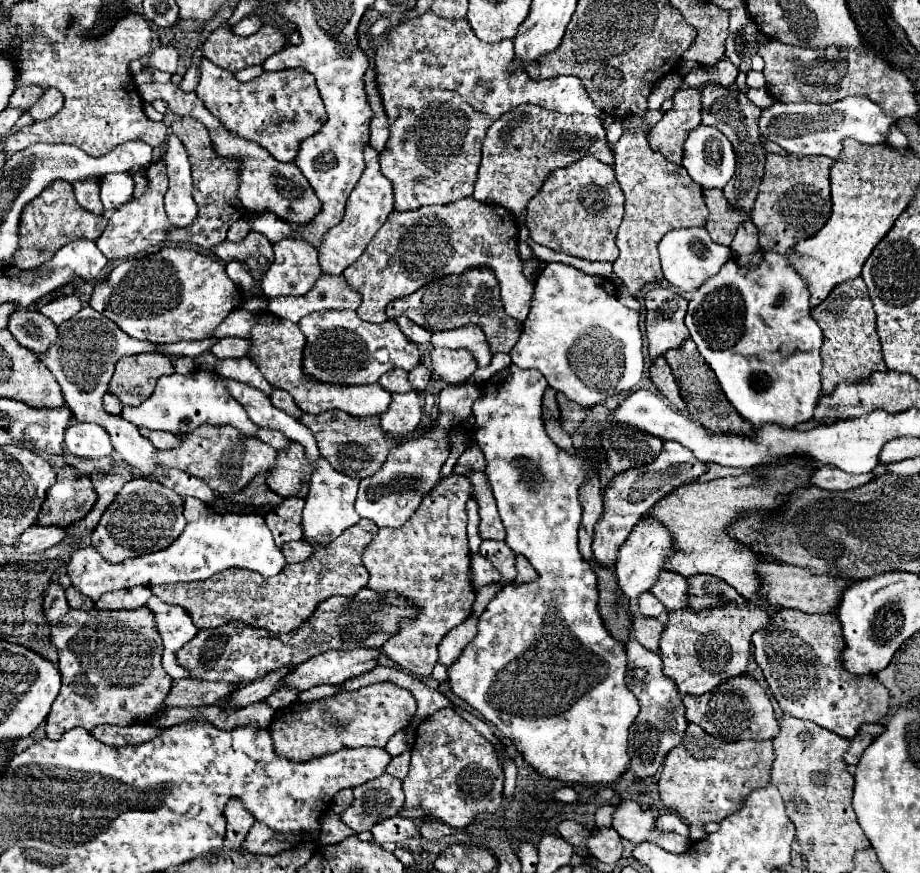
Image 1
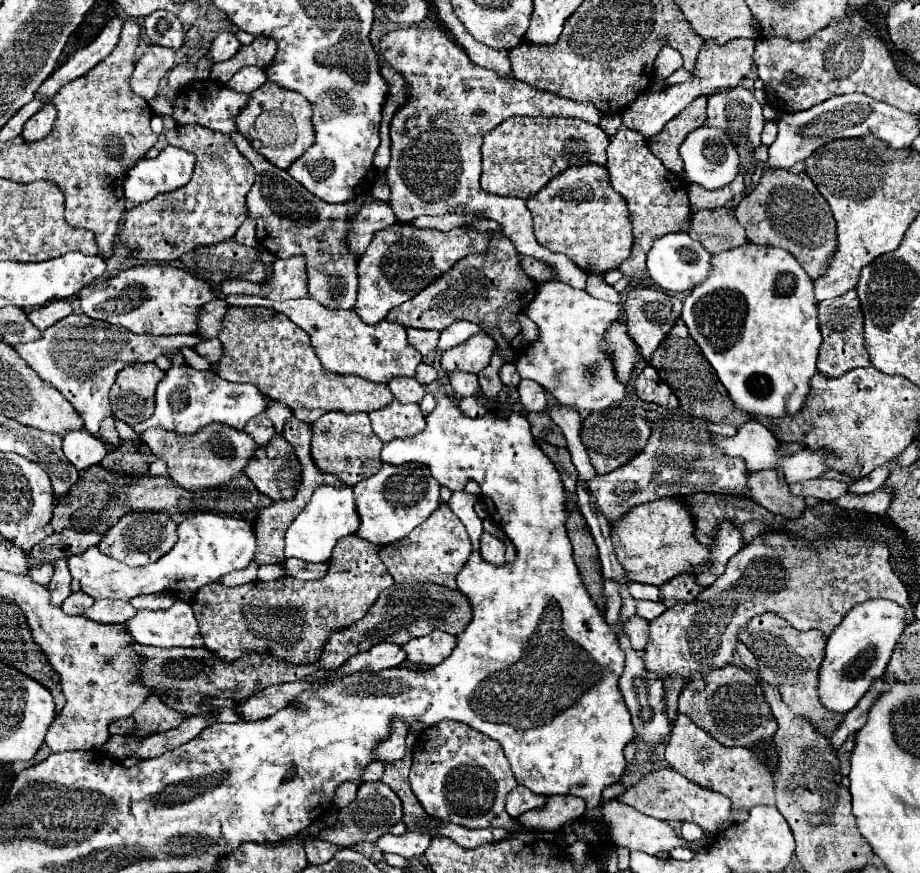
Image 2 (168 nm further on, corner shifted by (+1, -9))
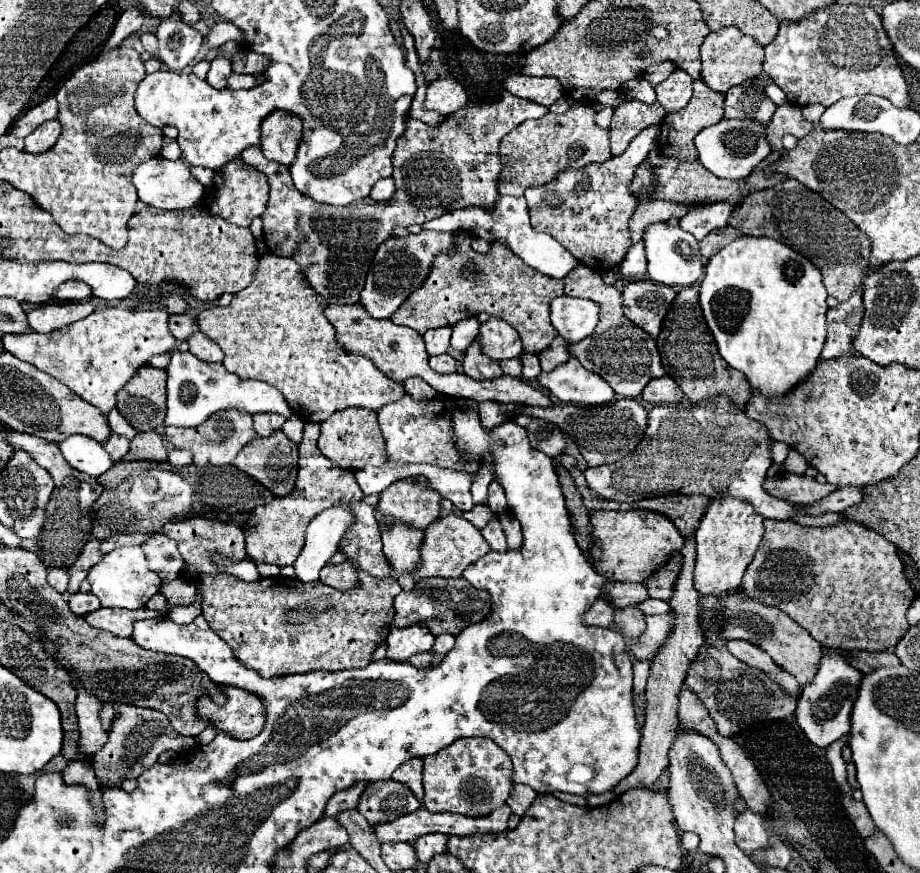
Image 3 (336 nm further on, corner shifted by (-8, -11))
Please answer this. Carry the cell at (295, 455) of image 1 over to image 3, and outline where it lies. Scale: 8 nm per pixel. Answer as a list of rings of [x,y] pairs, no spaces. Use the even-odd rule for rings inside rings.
[[[278,430],[278,432],[274,432],[274,436],[254,438],[252,444],[246,444],[246,448],[242,448],[242,452],[238,452],[238,456],[234,458],[232,464],[238,470],[256,478],[260,484],[264,484],[274,496],[286,496],[294,490],[294,482],[296,482],[296,474],[298,474],[298,448],[292,440],[286,438],[286,434],[282,430]]]

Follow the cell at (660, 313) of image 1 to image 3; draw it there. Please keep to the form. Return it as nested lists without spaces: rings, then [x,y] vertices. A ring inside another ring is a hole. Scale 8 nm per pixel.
[[[652,280],[628,282],[622,290],[624,314],[644,332],[650,332],[650,336],[656,338],[660,334],[662,320],[674,296],[676,296],[674,288],[654,284]]]

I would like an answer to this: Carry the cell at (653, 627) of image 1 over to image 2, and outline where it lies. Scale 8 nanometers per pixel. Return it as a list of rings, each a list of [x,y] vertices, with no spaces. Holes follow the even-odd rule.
[[[633,616],[625,622],[625,632],[631,638],[631,646],[635,650],[645,650],[649,642],[649,622],[641,616]]]

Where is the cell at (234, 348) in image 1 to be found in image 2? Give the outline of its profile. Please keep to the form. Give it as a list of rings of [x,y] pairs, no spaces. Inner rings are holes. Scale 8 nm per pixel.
[[[209,338],[209,340],[201,342],[201,344],[197,344],[195,350],[197,350],[201,356],[205,356],[211,364],[217,364],[217,362],[221,360],[221,356],[223,356],[223,346],[221,346],[219,338]]]

